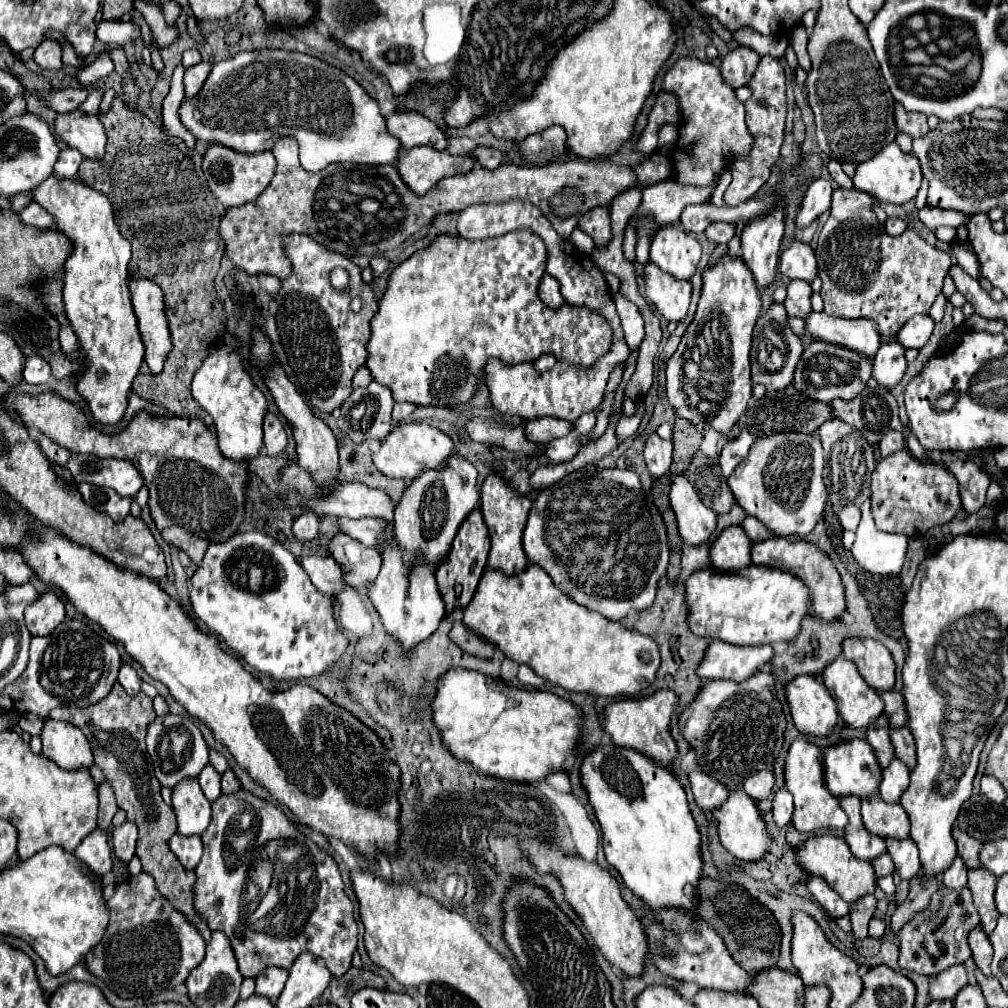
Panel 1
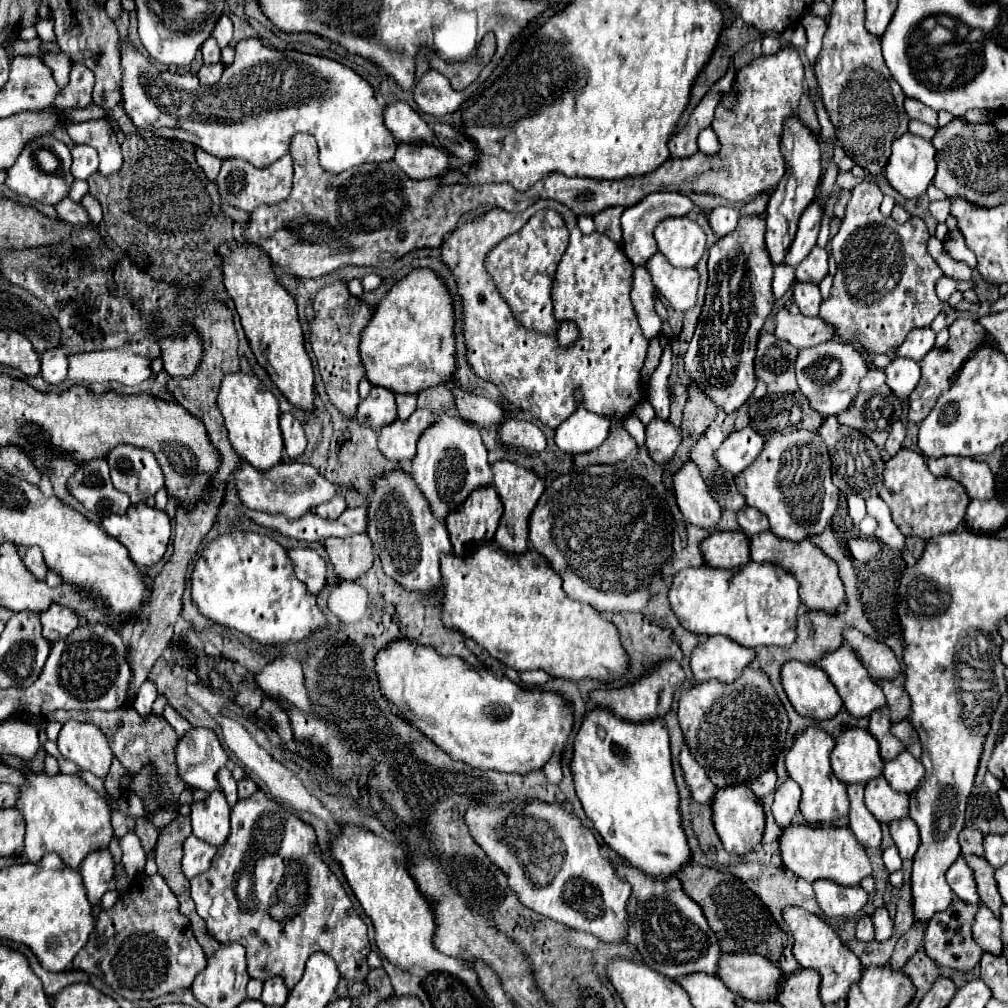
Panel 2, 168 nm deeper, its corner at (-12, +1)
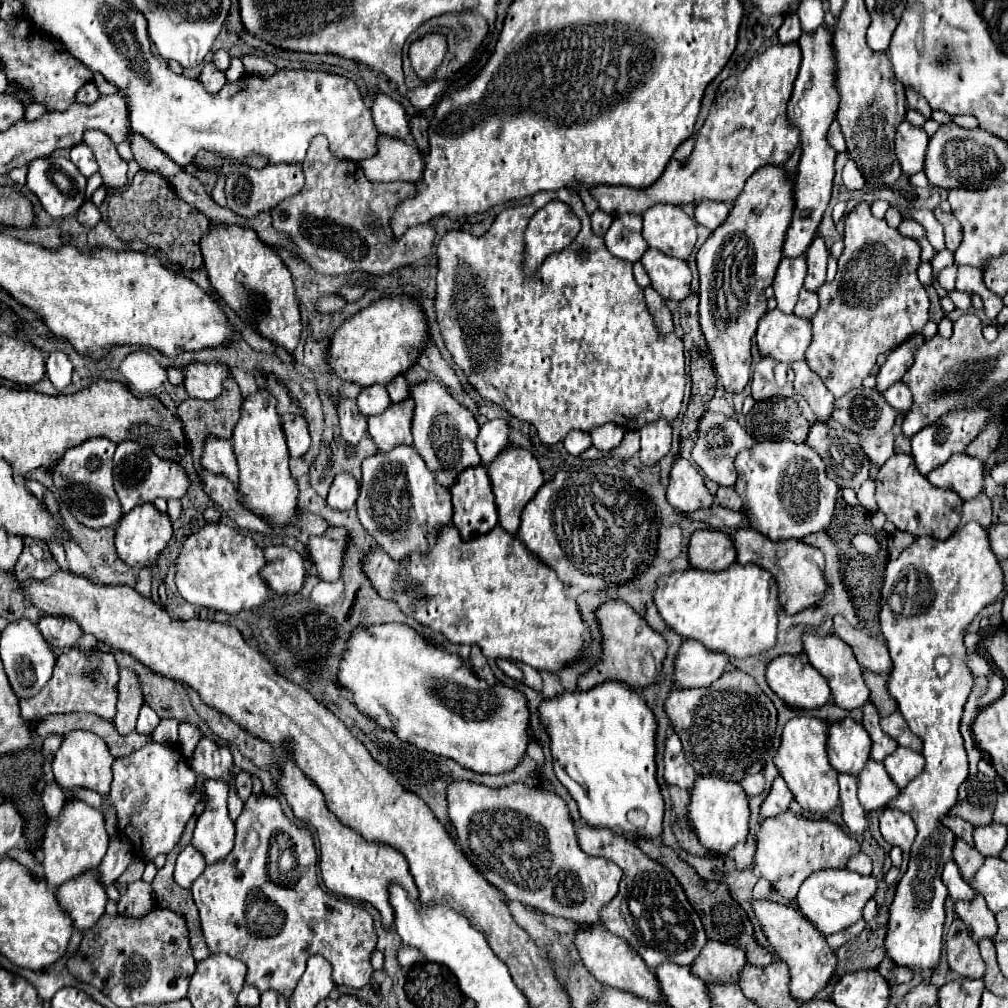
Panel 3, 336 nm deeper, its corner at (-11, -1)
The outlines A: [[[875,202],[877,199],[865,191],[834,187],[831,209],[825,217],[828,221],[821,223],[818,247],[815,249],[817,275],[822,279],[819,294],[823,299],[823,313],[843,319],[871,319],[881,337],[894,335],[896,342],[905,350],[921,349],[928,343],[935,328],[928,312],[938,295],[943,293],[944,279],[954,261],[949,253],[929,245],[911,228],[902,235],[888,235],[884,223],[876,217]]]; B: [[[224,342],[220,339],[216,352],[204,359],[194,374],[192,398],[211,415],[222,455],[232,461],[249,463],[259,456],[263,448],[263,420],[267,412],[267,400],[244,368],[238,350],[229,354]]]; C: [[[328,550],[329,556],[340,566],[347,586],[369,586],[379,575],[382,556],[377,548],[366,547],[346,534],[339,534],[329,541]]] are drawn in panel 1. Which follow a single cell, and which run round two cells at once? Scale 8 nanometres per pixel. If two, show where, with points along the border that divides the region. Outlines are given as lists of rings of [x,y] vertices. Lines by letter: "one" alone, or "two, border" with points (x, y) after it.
A: two, border (928, 315), (916, 314), (912, 316), (895, 333), (895, 336)
B: one
C: one

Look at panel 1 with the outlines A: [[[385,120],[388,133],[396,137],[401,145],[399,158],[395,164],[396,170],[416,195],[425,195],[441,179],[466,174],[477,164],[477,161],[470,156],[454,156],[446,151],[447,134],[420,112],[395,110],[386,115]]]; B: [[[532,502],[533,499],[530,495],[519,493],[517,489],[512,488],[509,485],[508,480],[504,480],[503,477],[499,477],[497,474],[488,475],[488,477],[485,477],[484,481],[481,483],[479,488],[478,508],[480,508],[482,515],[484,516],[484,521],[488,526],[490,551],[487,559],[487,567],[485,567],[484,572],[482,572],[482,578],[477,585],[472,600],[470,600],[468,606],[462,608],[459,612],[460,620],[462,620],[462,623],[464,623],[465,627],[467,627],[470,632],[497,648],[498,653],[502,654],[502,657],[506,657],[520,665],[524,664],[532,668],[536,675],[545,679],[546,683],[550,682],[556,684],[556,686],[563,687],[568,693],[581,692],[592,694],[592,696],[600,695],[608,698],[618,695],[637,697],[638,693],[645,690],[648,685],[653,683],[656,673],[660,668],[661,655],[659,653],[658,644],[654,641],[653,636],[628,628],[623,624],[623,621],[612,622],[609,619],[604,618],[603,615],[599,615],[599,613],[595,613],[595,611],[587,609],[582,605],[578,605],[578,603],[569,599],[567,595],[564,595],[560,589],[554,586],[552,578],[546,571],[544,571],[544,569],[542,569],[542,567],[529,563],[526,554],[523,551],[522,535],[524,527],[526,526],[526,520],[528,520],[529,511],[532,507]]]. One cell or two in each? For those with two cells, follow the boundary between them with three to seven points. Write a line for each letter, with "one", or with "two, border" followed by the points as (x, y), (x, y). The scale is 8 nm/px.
A: two, border (401, 149), (428, 144), (434, 148), (444, 150)
B: two, border (529, 563), (520, 572), (510, 575), (497, 568), (487, 567)

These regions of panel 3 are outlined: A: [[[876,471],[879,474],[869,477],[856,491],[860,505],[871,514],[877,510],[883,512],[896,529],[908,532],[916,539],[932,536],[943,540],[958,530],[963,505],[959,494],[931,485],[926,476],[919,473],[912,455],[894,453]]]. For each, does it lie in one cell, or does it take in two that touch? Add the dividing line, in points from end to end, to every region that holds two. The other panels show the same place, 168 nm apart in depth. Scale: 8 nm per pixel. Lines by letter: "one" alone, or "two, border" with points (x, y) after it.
A: two, border (873, 476), (875, 503), (878, 509)

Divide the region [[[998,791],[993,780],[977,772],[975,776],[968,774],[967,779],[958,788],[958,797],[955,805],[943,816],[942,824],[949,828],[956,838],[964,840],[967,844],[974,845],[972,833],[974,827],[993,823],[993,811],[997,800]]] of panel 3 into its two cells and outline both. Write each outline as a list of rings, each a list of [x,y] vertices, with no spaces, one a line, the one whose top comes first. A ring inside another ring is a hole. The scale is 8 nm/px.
[[[977,772],[975,776],[968,774],[967,779],[958,788],[958,797],[955,805],[949,810],[948,815],[959,816],[973,824],[973,827],[993,823],[993,811],[997,800],[998,791],[993,780]]]
[[[946,815],[943,816],[942,824],[944,824],[946,828],[949,828],[949,830],[955,834],[956,838],[964,840],[967,844],[974,845],[972,838],[974,827],[971,822],[968,822],[966,819],[959,818],[959,816]]]

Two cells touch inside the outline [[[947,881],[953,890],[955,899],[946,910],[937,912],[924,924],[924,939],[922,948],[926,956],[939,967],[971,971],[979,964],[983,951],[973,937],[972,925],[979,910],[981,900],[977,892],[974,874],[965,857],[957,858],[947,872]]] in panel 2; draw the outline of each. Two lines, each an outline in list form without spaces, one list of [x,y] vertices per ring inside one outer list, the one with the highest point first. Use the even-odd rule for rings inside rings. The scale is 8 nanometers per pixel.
[[[965,857],[957,858],[956,862],[950,866],[947,872],[947,881],[955,897],[969,904],[981,903],[973,871],[966,863]]]
[[[955,897],[946,910],[937,912],[924,924],[922,948],[926,956],[934,961],[937,966],[946,966],[946,968],[958,971],[971,971],[979,964],[983,951],[976,943],[972,932],[972,925],[979,910],[979,905],[969,904]]]

